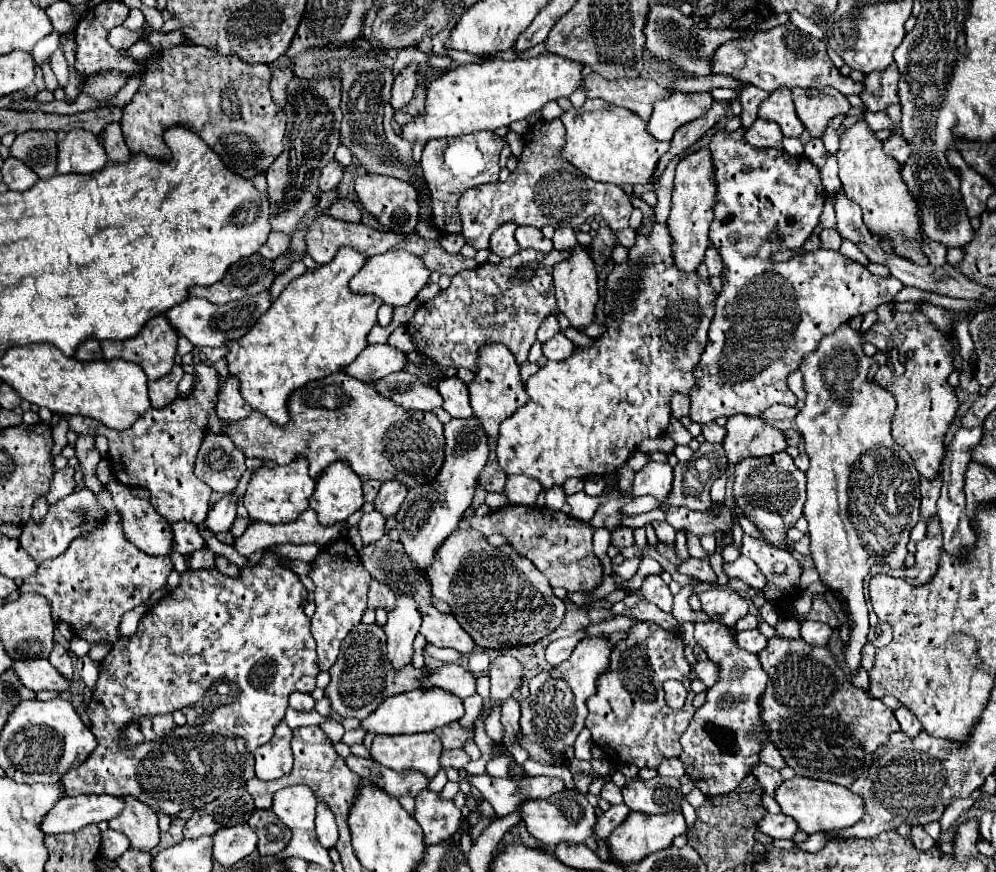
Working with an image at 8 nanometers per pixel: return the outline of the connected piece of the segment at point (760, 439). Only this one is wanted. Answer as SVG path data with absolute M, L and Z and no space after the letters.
M732 415L726 423L724 449L730 463L740 463L746 457L768 457L784 451L784 431L770 427L760 417Z

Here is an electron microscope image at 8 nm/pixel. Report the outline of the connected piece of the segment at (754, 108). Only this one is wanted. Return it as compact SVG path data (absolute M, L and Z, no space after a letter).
M744 85L744 87L740 89L738 99L740 99L740 103L742 103L742 115L740 115L740 117L742 117L744 129L748 129L748 127L756 121L760 103L762 103L768 95L770 95L768 91L762 91L762 89L754 87L754 85Z

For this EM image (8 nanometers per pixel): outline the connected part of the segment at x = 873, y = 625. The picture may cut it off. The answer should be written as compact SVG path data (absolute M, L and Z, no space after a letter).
M868 601L868 611L870 611L870 635L868 635L868 641L880 649L880 647L886 647L892 639L892 631L890 631L890 625L880 621L874 613L874 609L870 607L870 601Z

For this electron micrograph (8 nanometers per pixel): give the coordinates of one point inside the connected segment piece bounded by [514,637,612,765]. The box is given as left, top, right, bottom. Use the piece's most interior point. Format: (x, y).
(553, 715)

